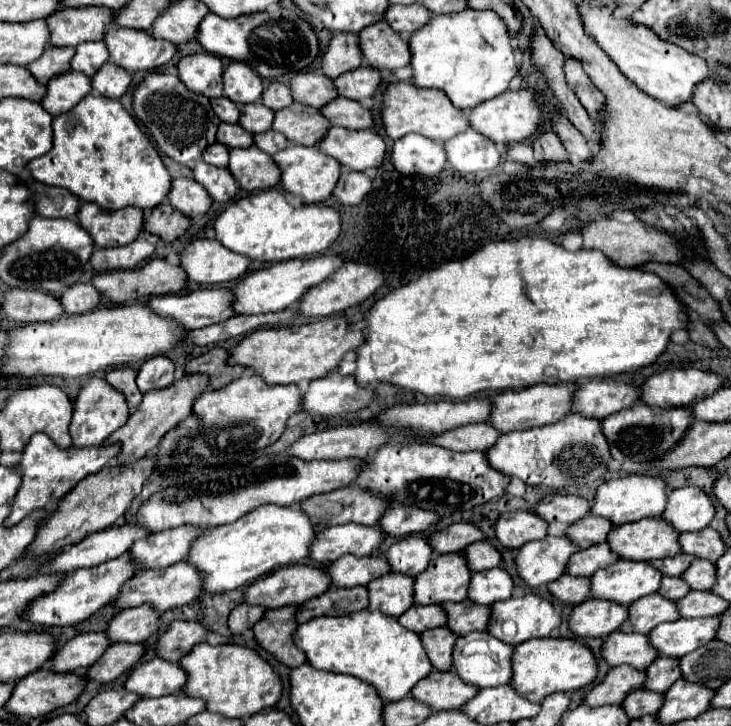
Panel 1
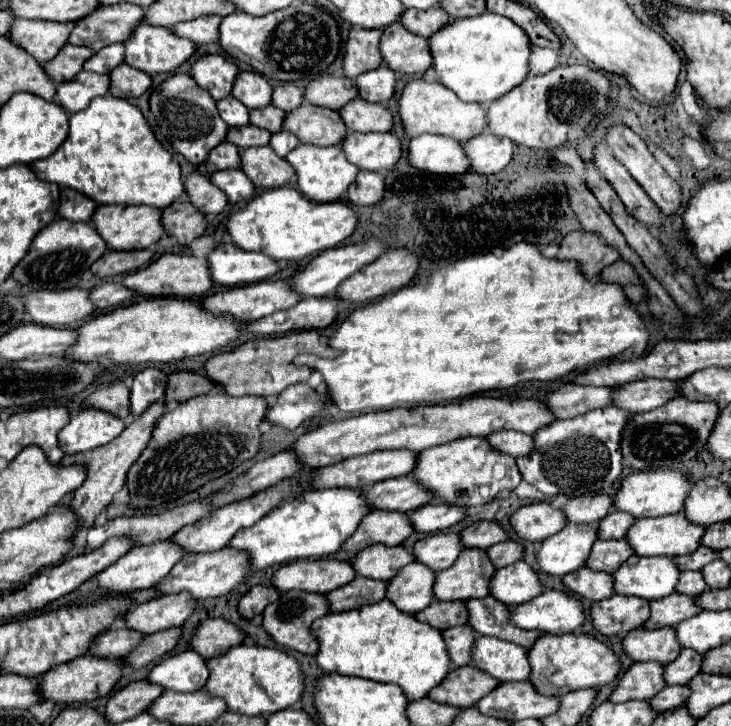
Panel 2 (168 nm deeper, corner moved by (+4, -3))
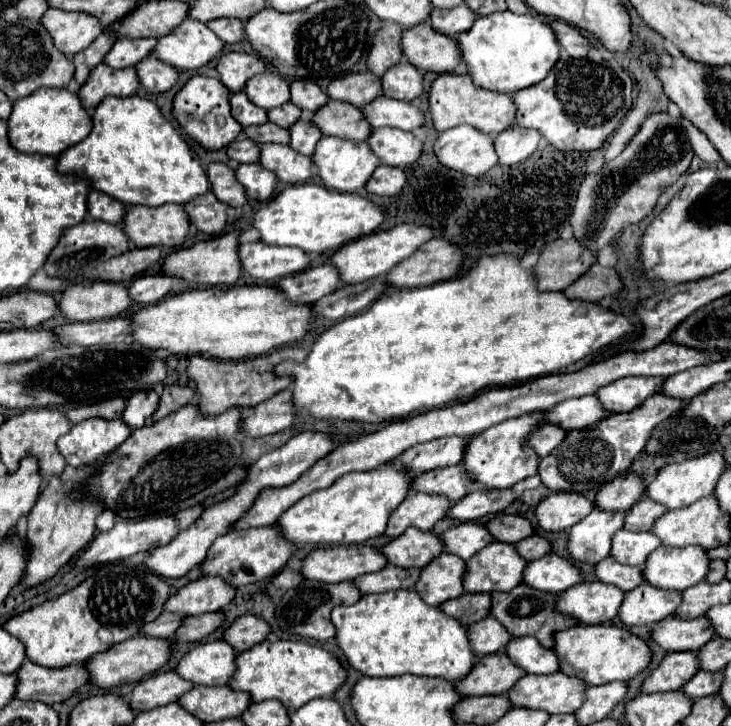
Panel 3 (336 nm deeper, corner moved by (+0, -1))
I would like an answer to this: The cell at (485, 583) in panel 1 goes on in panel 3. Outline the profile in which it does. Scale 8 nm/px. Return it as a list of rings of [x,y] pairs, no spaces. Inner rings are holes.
[[[547,554],[543,558],[531,560],[523,570],[521,584],[531,586],[541,592],[559,594],[575,584],[579,584],[583,578],[577,570],[577,566],[565,558],[559,558],[557,554]]]

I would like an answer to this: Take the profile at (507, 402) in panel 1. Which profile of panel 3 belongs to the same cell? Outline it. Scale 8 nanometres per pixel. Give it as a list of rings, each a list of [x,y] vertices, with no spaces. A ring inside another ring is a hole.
[[[627,376],[623,380],[611,382],[595,392],[595,396],[607,406],[611,412],[629,412],[637,408],[645,398],[659,392],[663,378],[643,378],[643,376]]]

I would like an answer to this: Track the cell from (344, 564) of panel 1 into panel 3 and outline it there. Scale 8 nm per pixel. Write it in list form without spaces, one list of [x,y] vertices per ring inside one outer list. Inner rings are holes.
[[[405,530],[399,538],[381,548],[389,564],[399,568],[423,568],[429,560],[443,552],[439,536],[421,530]]]

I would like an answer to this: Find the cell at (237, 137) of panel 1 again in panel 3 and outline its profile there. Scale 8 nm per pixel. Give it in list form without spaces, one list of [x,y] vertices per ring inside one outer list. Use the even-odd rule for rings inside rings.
[[[265,122],[263,126],[247,126],[243,134],[257,144],[265,144],[265,142],[289,144],[289,130],[279,128],[277,124],[271,124],[271,122]]]

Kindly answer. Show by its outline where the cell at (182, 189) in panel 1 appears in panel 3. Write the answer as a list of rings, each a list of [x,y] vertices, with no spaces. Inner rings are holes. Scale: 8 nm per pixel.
[[[209,164],[207,168],[207,178],[211,182],[211,190],[219,202],[227,206],[243,206],[247,202],[245,190],[241,184],[235,180],[235,170],[229,164]]]

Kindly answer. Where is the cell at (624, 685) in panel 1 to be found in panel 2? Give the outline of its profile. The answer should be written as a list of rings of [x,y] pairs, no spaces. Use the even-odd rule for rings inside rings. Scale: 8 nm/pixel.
[[[637,662],[619,680],[619,686],[611,694],[611,702],[627,702],[635,698],[651,700],[651,696],[661,692],[665,686],[667,682],[663,678],[661,662]]]

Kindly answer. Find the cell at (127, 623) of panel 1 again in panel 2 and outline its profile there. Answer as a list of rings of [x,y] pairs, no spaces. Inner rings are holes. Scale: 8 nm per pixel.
[[[189,592],[159,596],[135,606],[125,616],[125,624],[129,628],[137,628],[143,634],[155,634],[171,626],[181,626],[195,612],[195,606],[197,600],[193,600]]]

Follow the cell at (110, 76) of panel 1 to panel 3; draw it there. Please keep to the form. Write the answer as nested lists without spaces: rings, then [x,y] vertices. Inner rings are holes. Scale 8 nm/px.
[[[147,56],[141,62],[137,62],[135,70],[139,84],[151,94],[167,92],[177,82],[177,70],[165,62],[159,62],[153,56]]]

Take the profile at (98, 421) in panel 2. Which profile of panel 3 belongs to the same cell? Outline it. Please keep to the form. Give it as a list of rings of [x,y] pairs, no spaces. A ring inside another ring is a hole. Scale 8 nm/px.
[[[89,418],[75,424],[65,436],[61,436],[57,440],[57,448],[65,456],[67,464],[77,468],[117,450],[129,434],[131,430],[123,420]]]

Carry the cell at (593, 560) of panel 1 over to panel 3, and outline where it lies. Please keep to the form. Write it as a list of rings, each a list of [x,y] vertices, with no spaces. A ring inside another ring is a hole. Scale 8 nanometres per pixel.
[[[619,530],[611,542],[611,558],[615,558],[621,564],[631,566],[643,566],[645,558],[661,546],[659,538],[651,532],[629,532]]]

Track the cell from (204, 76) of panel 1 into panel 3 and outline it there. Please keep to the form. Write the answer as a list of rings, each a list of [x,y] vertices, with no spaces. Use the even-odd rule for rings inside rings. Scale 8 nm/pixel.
[[[229,52],[219,58],[215,70],[219,74],[219,82],[223,82],[223,86],[227,86],[231,94],[235,94],[243,90],[249,78],[265,72],[265,60],[257,54]]]

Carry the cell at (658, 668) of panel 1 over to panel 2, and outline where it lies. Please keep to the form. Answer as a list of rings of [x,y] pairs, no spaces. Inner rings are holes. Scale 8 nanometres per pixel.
[[[685,648],[677,660],[665,666],[665,680],[667,684],[687,684],[693,676],[699,674],[703,662],[703,654]]]

